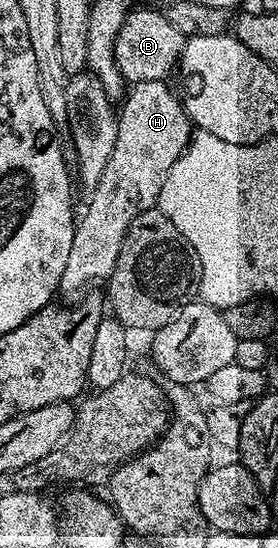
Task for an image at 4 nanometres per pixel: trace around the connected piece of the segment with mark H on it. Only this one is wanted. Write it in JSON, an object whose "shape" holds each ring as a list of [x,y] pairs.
{"shape":[[[166,80],[135,84],[125,93],[122,108],[120,104],[117,109],[118,133],[112,156],[108,158],[108,166],[104,166],[104,174],[100,174],[100,182],[89,193],[86,213],[83,216],[81,213],[75,223],[72,250],[58,283],[58,292],[70,296],[66,298],[85,293],[93,280],[105,281],[112,274],[132,218],[157,205],[168,170],[172,170],[176,158],[188,146],[192,135],[190,118],[183,101],[178,101],[168,85]]]}

